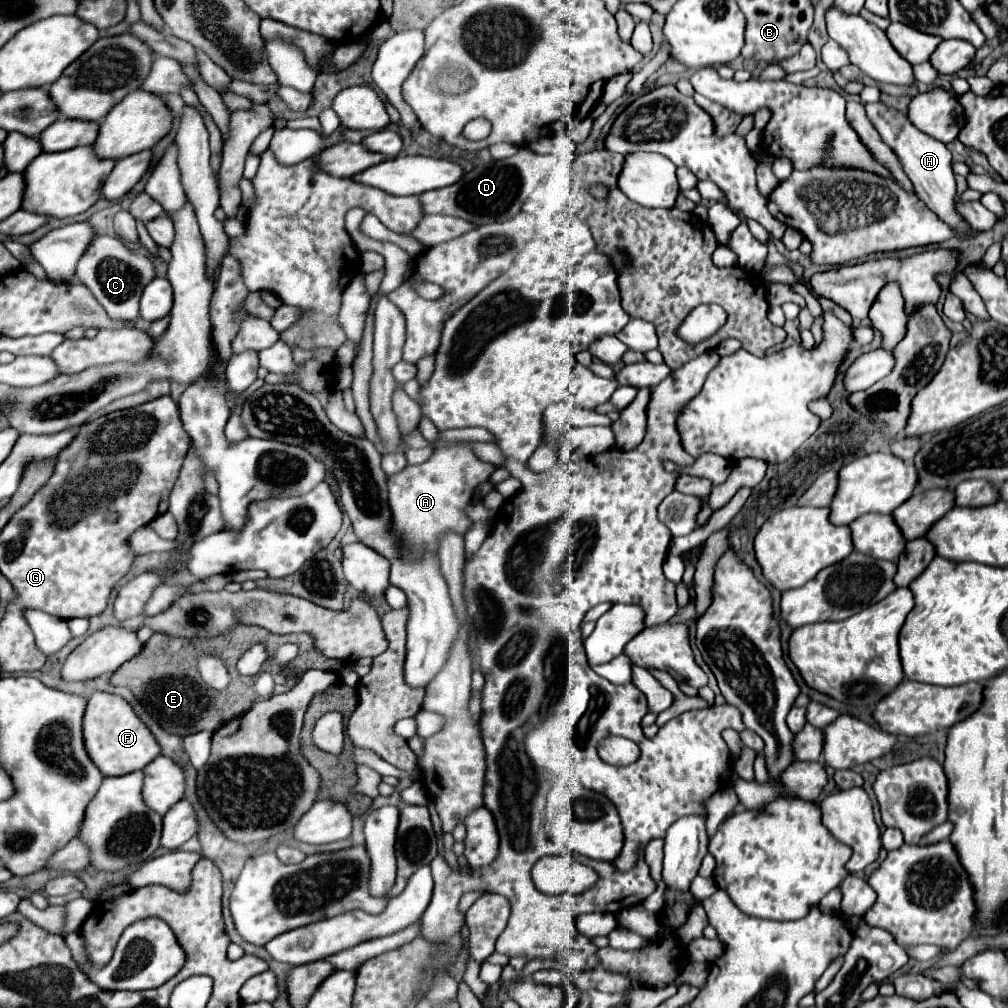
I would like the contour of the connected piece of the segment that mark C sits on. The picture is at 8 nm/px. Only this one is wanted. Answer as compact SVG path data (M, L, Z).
M93 237L87 251L77 263L77 279L89 287L93 297L103 305L113 321L133 323L139 317L139 297L145 285L155 277L153 263L147 257L131 253L117 237Z

